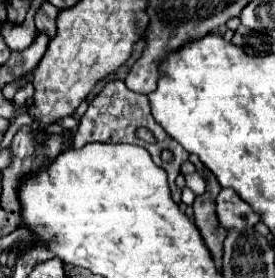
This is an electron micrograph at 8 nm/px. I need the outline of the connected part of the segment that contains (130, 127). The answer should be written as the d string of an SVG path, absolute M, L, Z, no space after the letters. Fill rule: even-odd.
M109 80L103 90L91 100L87 112L83 114L81 122L79 122L79 128L73 132L73 148L81 148L89 142L129 142L129 144L139 144L143 146L155 160L157 166L161 166L167 174L169 174L169 188L171 188L171 196L177 204L181 204L181 190L175 186L175 178L179 176L179 168L185 160L189 160L189 152L179 144L175 142L169 134L165 134L165 130L161 130L161 126L155 122L153 114L151 114L151 108L149 108L149 98L143 96L143 94L137 94L137 92L131 92L123 80ZM137 128L147 128L153 132L155 136L155 142L153 144L147 144L143 142L141 138L137 138ZM163 148L169 148L173 152L173 162L163 162L161 160L161 150Z

